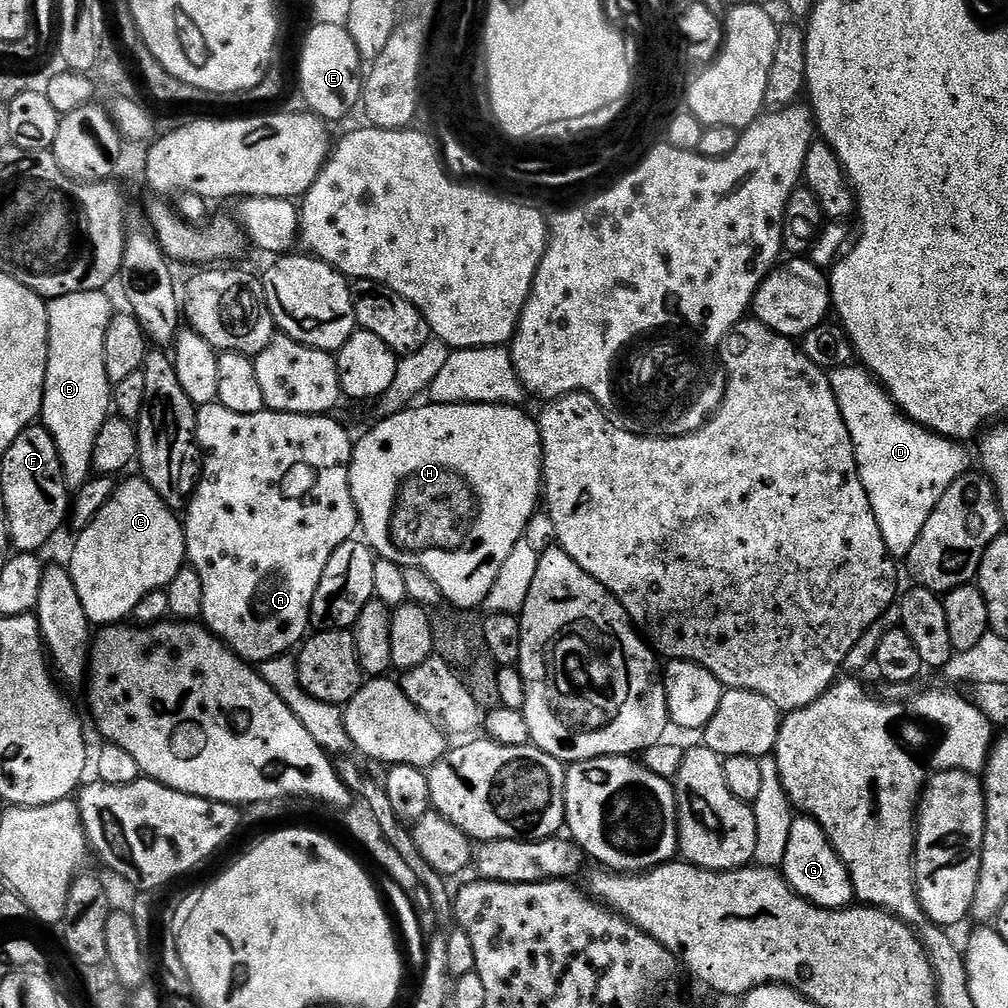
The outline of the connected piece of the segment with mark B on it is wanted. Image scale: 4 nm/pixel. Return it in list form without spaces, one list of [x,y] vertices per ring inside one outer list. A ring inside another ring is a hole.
[[[107,291],[66,294],[57,300],[48,300],[48,365],[44,383],[44,407],[42,424],[54,438],[62,462],[64,479],[73,489],[82,487],[93,471],[94,442],[98,442],[98,430],[107,422],[114,408],[114,385],[106,378],[106,330],[114,315],[112,300]]]

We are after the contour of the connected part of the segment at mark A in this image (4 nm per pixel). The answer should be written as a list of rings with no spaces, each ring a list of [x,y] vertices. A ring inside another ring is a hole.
[[[219,402],[201,404],[197,407],[196,443],[200,445],[202,453],[202,467],[200,480],[196,484],[196,493],[189,500],[182,516],[184,550],[187,563],[196,571],[198,578],[202,578],[203,623],[245,662],[259,662],[291,653],[293,651],[291,648],[295,649],[309,635],[310,606],[314,602],[314,590],[318,590],[318,582],[322,582],[322,570],[326,570],[330,554],[334,554],[334,550],[338,550],[342,542],[357,535],[360,516],[356,513],[356,503],[348,481],[348,463],[352,460],[354,440],[353,437],[348,437],[348,431],[345,425],[328,414],[303,416],[267,410],[258,414],[234,414],[234,410],[226,410],[226,406],[222,406]]]

